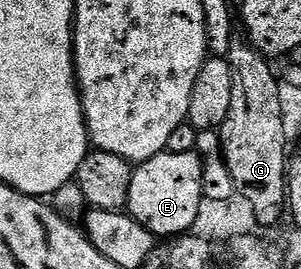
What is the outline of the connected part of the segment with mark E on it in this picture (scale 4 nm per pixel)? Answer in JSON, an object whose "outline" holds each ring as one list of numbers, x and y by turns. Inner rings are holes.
{"outline":[[168,151,136,166,129,189,128,212,133,220,160,237,185,235,190,232,203,198,203,161,196,152,173,154]]}

